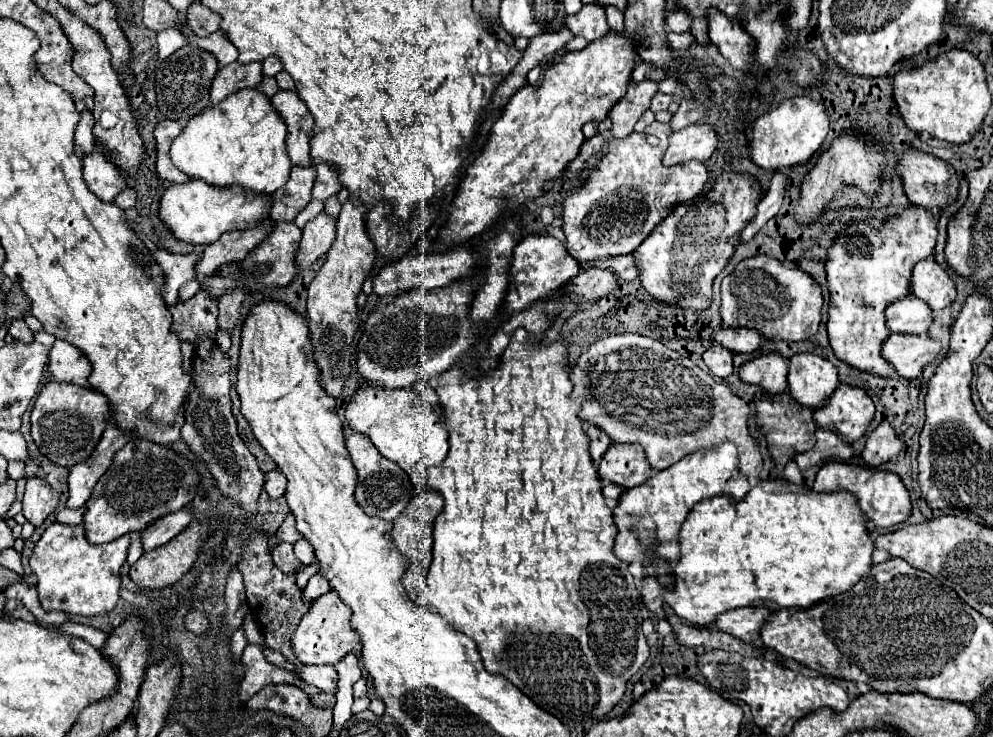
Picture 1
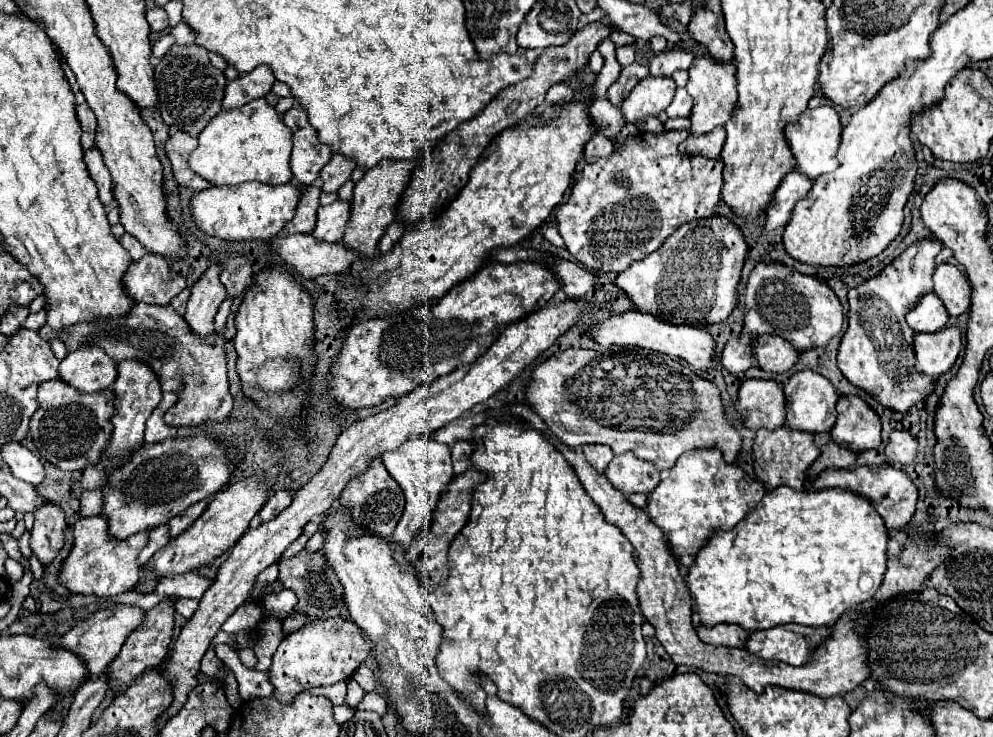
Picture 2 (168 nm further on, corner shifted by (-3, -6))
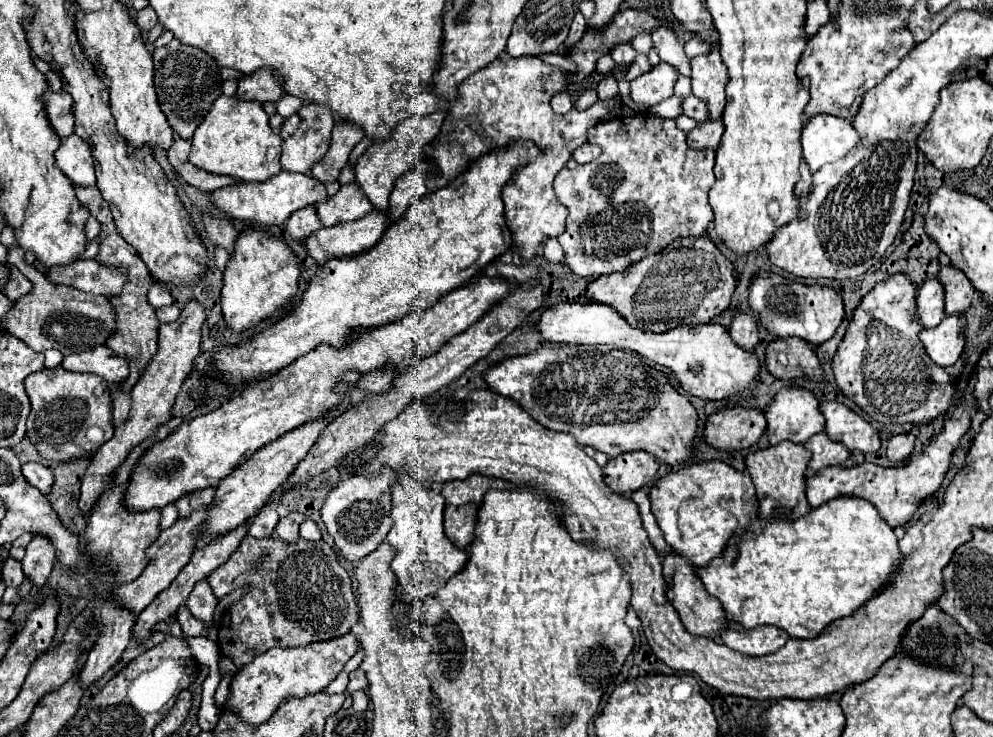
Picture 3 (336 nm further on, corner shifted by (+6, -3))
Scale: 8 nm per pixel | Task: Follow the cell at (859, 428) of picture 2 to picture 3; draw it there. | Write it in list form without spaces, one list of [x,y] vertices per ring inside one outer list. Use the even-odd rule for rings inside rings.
[[[830,400],[820,406],[826,418],[826,434],[830,440],[844,444],[848,450],[860,452],[876,452],[880,448],[878,430],[872,428],[862,416],[852,412],[846,404]]]

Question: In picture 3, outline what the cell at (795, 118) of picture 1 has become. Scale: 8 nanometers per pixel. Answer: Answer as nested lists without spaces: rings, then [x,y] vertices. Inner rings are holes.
[[[816,114],[806,122],[802,132],[804,162],[810,172],[816,172],[824,164],[844,158],[858,140],[860,136],[848,120],[834,118],[830,114]]]

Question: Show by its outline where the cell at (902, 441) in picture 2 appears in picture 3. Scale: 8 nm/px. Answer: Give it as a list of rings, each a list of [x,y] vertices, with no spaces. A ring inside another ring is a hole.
[[[904,432],[904,434],[894,434],[888,440],[888,448],[886,448],[886,458],[892,464],[902,464],[914,450],[914,440],[916,436],[912,432]]]

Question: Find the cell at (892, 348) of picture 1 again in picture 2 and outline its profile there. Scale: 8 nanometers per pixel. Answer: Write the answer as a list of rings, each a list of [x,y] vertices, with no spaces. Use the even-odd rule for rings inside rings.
[[[951,325],[937,333],[915,335],[915,367],[931,377],[947,373],[961,351],[961,331]]]

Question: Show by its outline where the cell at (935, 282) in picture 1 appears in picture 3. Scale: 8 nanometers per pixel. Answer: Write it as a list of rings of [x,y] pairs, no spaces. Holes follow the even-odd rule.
[[[942,266],[938,272],[938,280],[944,286],[944,296],[946,296],[946,314],[960,314],[964,312],[970,302],[972,302],[972,294],[974,294],[974,286],[968,280],[968,276],[954,268],[954,266]]]

